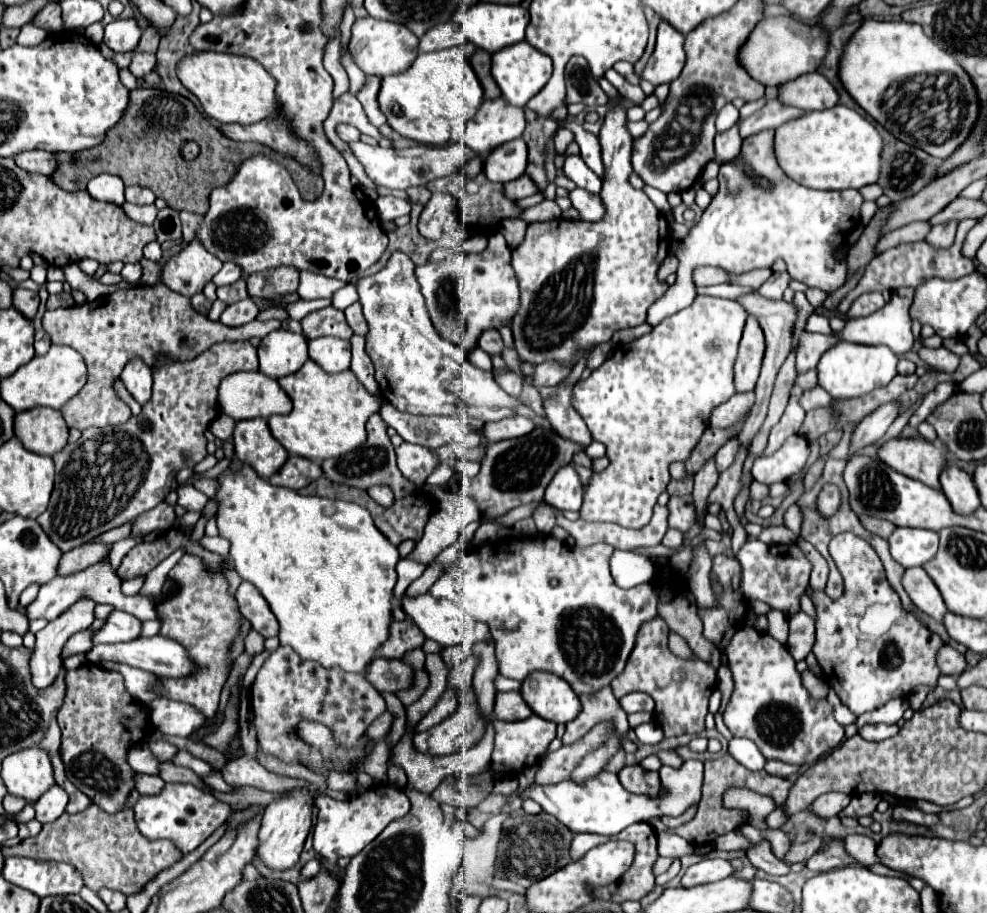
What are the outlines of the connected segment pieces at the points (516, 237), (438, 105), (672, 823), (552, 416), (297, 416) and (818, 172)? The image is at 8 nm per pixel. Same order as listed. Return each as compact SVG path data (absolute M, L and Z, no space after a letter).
M522 219L502 221L502 225L500 225L500 233L504 235L508 247L510 247L510 249L516 249L516 247L522 243L524 235L526 235L526 223L524 223Z
M462 47L420 53L404 73L384 77L378 91L378 105L388 125L402 137L424 145L464 141L466 121L474 117L482 101L482 85Z
M696 807L688 809L688 811L686 811L684 815L680 815L680 817L664 817L664 819L662 819L662 823L664 823L668 829L676 829L676 827L680 827L680 825L688 823L688 821L694 817L694 813L696 813Z
M560 385L556 397L544 403L546 419L552 423L554 431L558 431L558 435L564 435L564 439L570 439L578 443L582 449L586 449L592 443L592 435L586 423L580 419L580 415L572 409L570 395L572 395L572 389Z
M308 359L296 373L282 377L280 387L288 393L294 409L288 415L274 415L268 419L268 427L278 443L298 457L306 457L322 463L328 457L340 457L366 441L366 421L380 411L382 397L374 397L364 389L356 375L346 369L340 373L326 373L318 363Z
M834 105L826 111L812 111L794 121L788 121L776 129L774 137L774 155L784 173L790 179L810 189L840 191L840 189L860 189L864 185L876 183L880 175L880 149L882 149L882 137L874 129L874 125L866 121L862 115L858 115L854 109L848 109L844 105Z

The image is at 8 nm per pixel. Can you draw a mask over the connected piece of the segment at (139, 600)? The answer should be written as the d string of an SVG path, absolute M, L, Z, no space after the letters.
M110 559L106 561L98 561L94 565L90 565L88 569L84 571L78 571L78 573L72 573L72 575L66 575L66 577L58 577L58 579L52 579L50 583L46 583L44 587L40 587L40 593L38 593L38 599L26 607L26 615L28 619L38 619L38 617L44 617L44 619L56 619L60 617L68 607L72 607L78 599L94 599L96 605L112 605L114 609L120 609L120 611L126 611L126 613L132 613L134 617L138 617L140 621L148 621L148 619L160 619L158 613L156 613L156 605L150 597L144 597L144 595L134 595L134 597L126 597L122 595L120 591L120 583L122 579L116 575L116 571L112 569L110 565Z

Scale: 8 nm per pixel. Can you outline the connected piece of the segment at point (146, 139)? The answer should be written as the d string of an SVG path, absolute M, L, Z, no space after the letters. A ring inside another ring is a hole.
M134 89L130 91L130 107L126 109L124 117L106 133L106 139L98 147L72 155L56 153L58 169L52 175L52 181L66 191L82 191L92 177L100 173L112 173L122 177L124 185L148 187L156 197L166 199L168 207L176 211L186 209L190 213L204 215L208 209L208 195L212 185L226 185L244 159L262 151L262 145L238 143L224 137L218 127L202 113L198 113L194 103L182 95L174 95L162 89ZM188 139L200 141L202 149L192 163L186 163L180 155L180 145Z

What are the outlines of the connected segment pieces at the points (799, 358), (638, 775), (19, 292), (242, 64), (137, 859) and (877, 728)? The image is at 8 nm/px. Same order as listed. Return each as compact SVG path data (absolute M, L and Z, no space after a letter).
M804 331L800 335L798 343L798 355L796 355L796 370L800 375L802 371L810 371L818 365L820 357L824 355L826 349L838 345L842 339L834 335L818 335L818 333L808 333Z
M628 765L618 773L618 777L626 777L626 789L630 793L642 793L650 797L658 795L658 773L656 771L644 771L640 765Z
M16 287L14 289L14 307L26 315L28 319L32 319L36 315L36 309L40 305L40 297L34 293L34 291L28 291L28 289L22 289L22 287Z
M216 51L194 53L178 63L178 77L182 85L198 97L204 113L216 119L220 125L252 125L278 111L276 79L250 57Z
M90 805L86 811L76 815L64 813L54 823L46 823L36 837L24 839L16 847L2 847L2 851L6 857L18 855L40 861L70 863L82 873L84 885L92 891L98 893L100 889L112 889L124 895L140 893L160 871L182 859L182 853L178 853L174 843L150 841L140 835L132 807L124 807L122 811L110 815L98 805Z
M878 723L878 725L864 725L860 731L860 737L866 741L884 741L890 735L898 733L898 725L886 725L886 723Z

